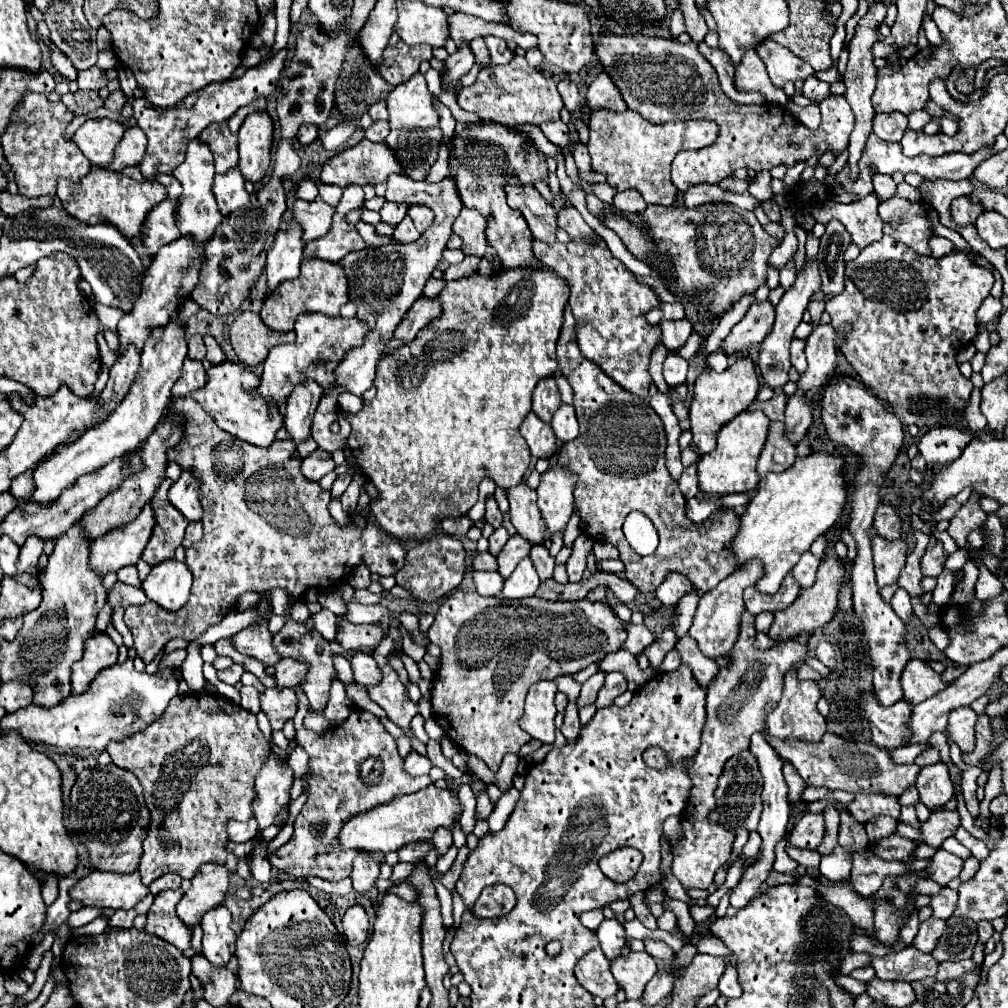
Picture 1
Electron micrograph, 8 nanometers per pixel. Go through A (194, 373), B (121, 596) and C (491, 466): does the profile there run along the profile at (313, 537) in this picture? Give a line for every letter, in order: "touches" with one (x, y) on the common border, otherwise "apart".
A: touches (181, 396)
B: touches (136, 604)
C: touches (388, 531)

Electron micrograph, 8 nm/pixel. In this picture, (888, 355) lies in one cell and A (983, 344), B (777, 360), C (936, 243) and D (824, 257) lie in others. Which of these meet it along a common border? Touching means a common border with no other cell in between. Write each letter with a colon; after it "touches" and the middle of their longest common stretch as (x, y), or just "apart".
A: touches (976, 334)
B: apart
C: touches (943, 256)
D: touches (844, 271)

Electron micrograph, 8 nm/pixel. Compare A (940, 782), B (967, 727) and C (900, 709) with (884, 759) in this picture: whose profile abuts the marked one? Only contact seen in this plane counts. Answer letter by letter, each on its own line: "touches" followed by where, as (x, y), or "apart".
A: touches (917, 775)
B: apart
C: touches (879, 746)

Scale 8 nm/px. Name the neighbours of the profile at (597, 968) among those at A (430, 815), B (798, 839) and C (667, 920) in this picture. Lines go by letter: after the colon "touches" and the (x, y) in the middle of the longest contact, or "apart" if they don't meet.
A: apart
B: apart
C: apart

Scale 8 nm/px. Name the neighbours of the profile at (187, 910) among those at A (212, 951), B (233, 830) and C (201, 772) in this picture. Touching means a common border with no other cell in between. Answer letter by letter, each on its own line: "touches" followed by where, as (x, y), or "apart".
A: touches (207, 910)
B: apart
C: touches (204, 866)

